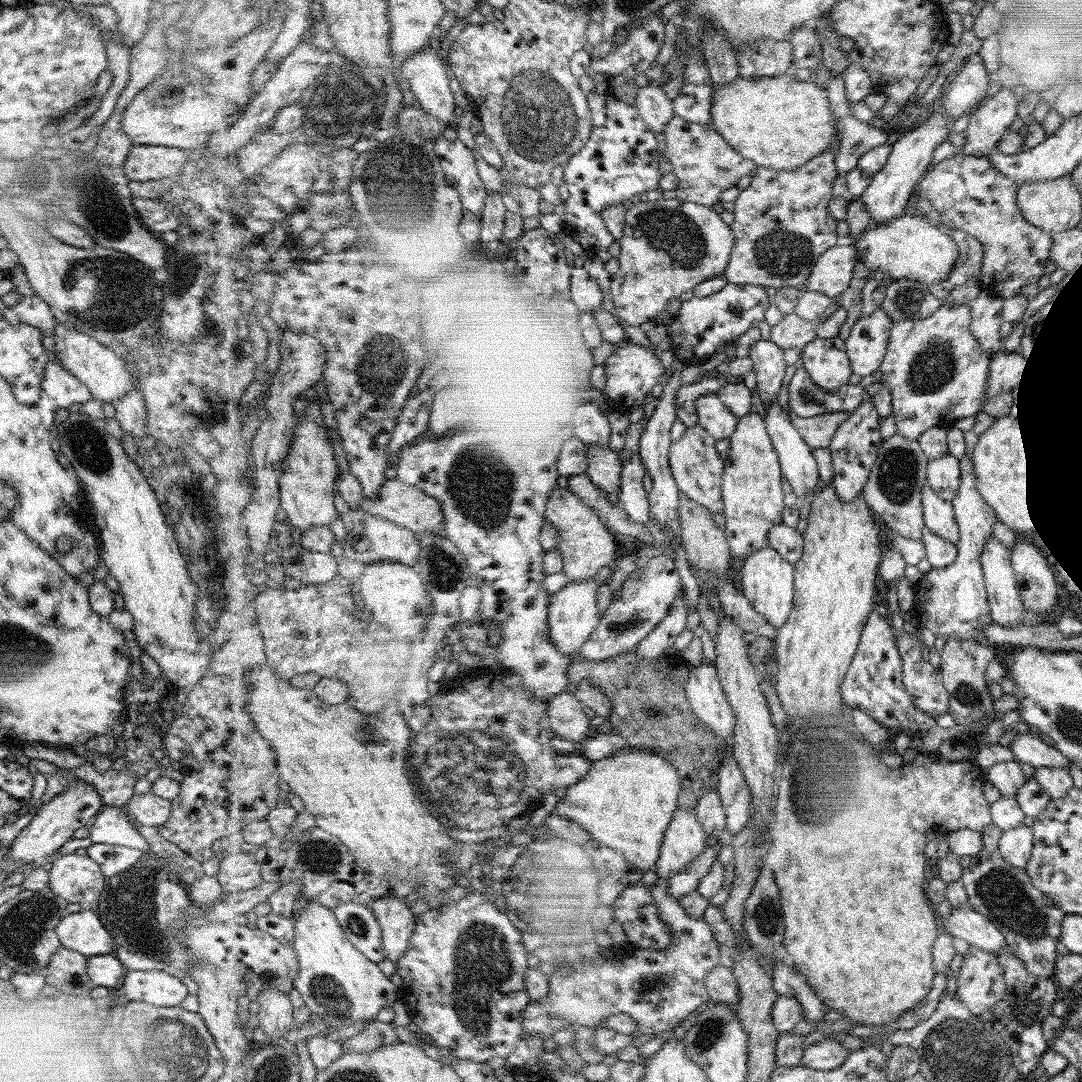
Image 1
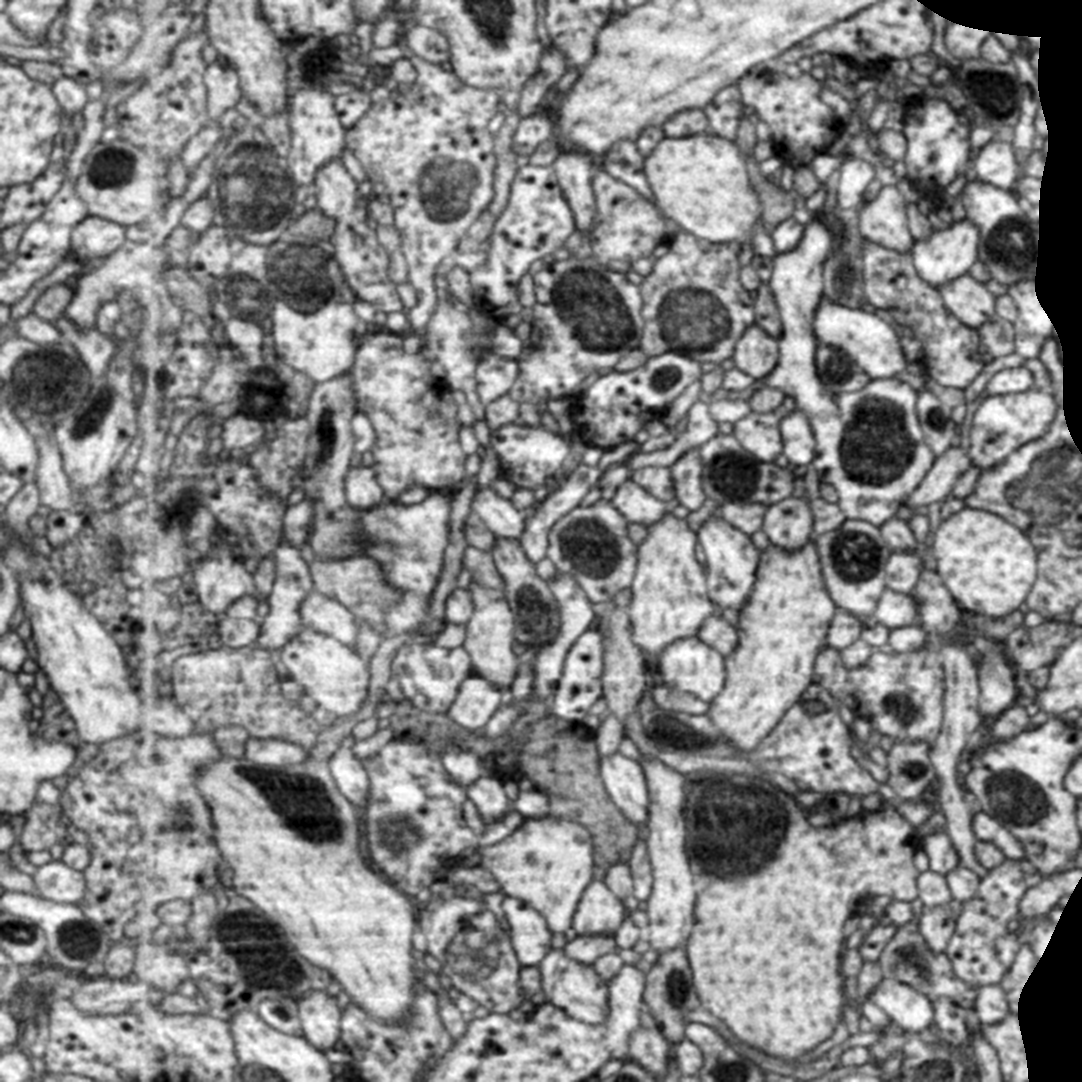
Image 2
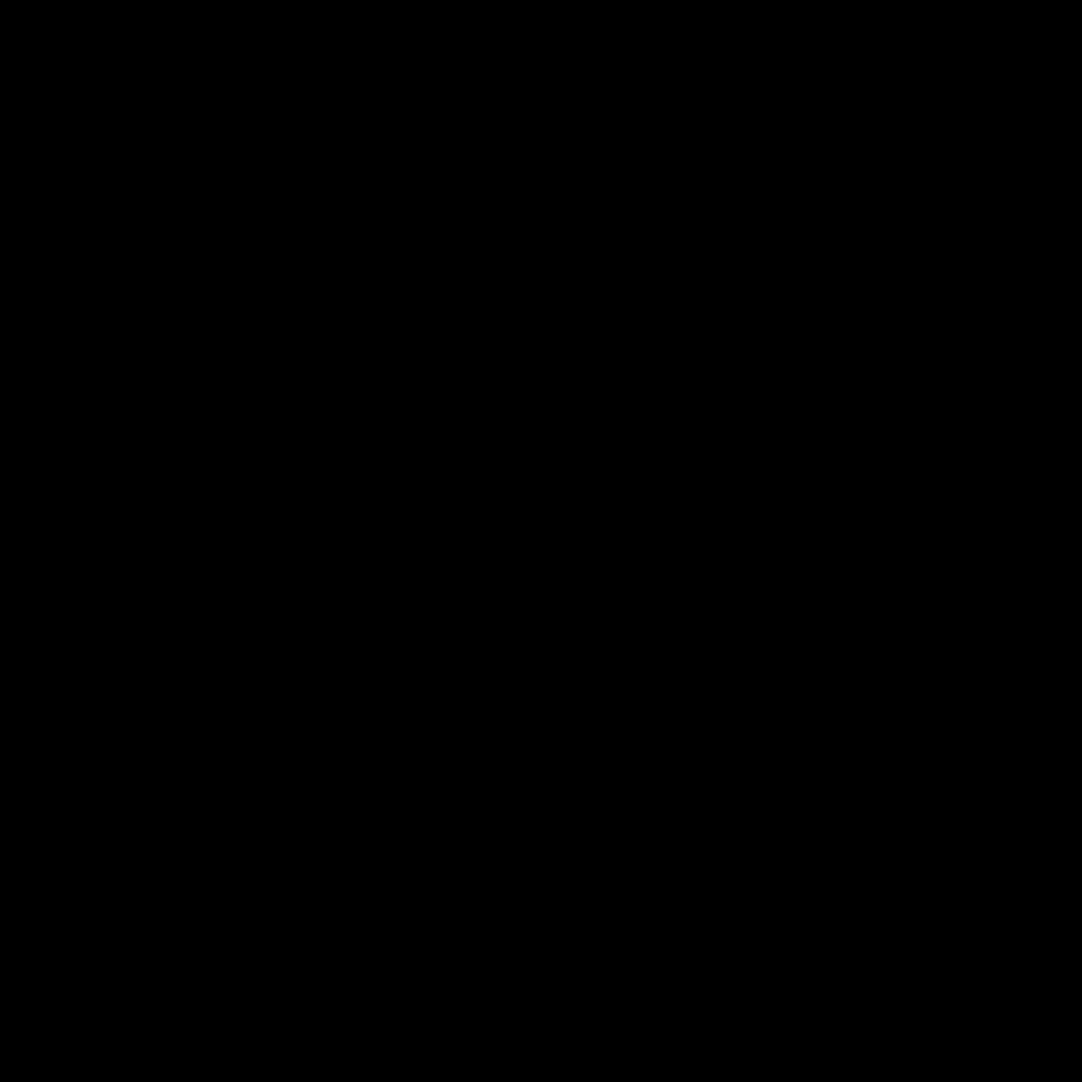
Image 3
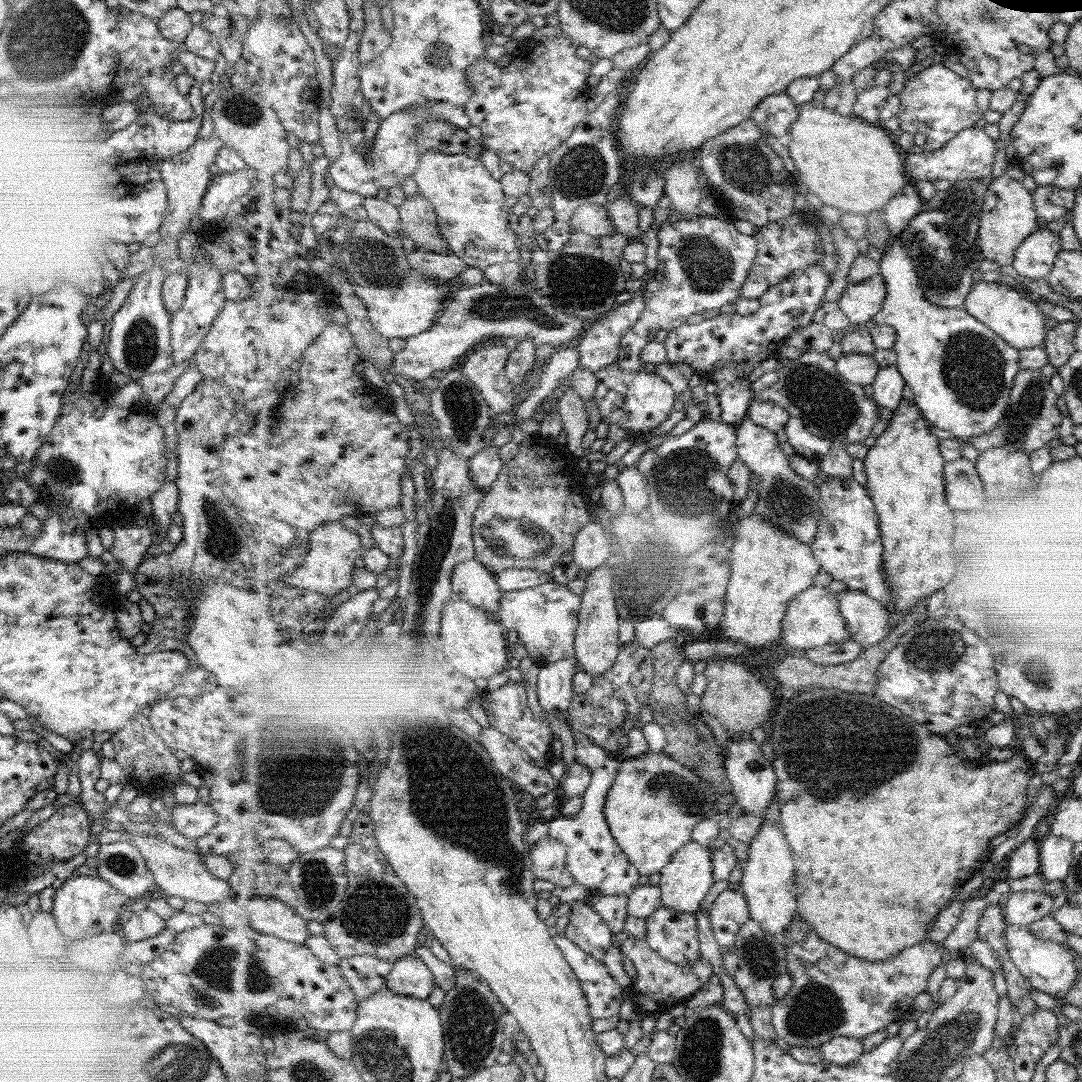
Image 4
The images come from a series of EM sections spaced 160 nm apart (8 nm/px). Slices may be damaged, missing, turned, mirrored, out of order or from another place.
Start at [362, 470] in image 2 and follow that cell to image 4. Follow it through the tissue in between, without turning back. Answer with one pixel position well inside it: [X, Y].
[486, 467]

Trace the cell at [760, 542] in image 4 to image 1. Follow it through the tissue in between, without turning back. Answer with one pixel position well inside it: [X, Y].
[753, 496]

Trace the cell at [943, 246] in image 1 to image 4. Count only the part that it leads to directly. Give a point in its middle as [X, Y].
[1009, 313]

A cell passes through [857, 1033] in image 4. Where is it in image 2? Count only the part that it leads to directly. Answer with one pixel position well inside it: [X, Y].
[726, 1072]

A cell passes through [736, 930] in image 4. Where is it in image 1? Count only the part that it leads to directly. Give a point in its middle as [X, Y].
[655, 989]

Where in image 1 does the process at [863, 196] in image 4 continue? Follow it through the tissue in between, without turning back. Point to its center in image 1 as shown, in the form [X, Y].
[783, 124]

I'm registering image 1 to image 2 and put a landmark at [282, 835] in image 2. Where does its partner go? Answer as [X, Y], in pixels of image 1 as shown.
[355, 769]

